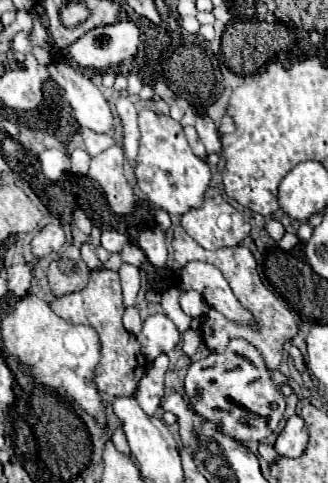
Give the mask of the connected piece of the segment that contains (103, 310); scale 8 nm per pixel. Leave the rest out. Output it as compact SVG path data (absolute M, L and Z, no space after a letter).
M97 269L89 273L89 283L83 291L75 291L71 295L63 295L51 301L53 311L71 323L81 323L81 325L91 325L97 329L101 337L101 361L95 371L95 383L101 393L109 393L115 397L121 395L135 395L139 387L139 379L147 371L147 361L139 351L139 341L135 335L131 335L123 327L123 295L121 295L121 285L119 285L119 273L109 271L109 269Z

